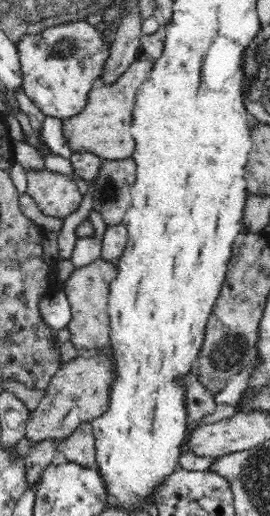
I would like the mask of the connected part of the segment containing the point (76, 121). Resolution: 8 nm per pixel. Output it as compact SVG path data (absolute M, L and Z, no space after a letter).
M136 59L120 77L110 85L99 82L88 91L86 105L76 116L61 119L62 134L72 155L90 153L104 160L124 160L135 153L135 140L131 135L132 107L136 92L152 69L153 61Z

